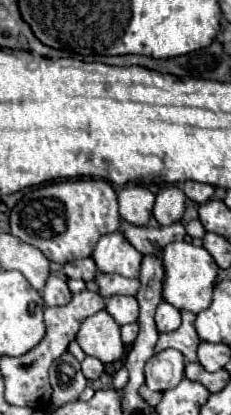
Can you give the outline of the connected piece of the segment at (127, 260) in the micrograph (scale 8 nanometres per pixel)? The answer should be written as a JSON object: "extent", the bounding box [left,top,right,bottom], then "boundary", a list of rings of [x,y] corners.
{"extent":[92,232,142,278],"boundary":[[[120,232],[104,234],[92,252],[92,260],[96,262],[98,272],[120,274],[126,278],[138,276],[140,256],[142,254],[136,252],[136,248],[132,248],[132,244],[128,244]]]}

